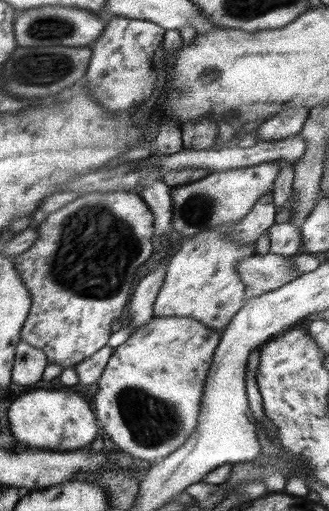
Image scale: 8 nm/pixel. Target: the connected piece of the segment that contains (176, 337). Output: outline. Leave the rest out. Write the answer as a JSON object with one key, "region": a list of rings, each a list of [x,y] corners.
{"region":[[[153,316],[149,322],[135,329],[123,344],[114,347],[103,375],[97,380],[97,391],[93,395],[94,413],[102,434],[109,436],[121,451],[129,451],[129,455],[147,461],[159,461],[182,447],[197,426],[203,384],[219,340],[221,335],[217,330],[188,317]]]}

